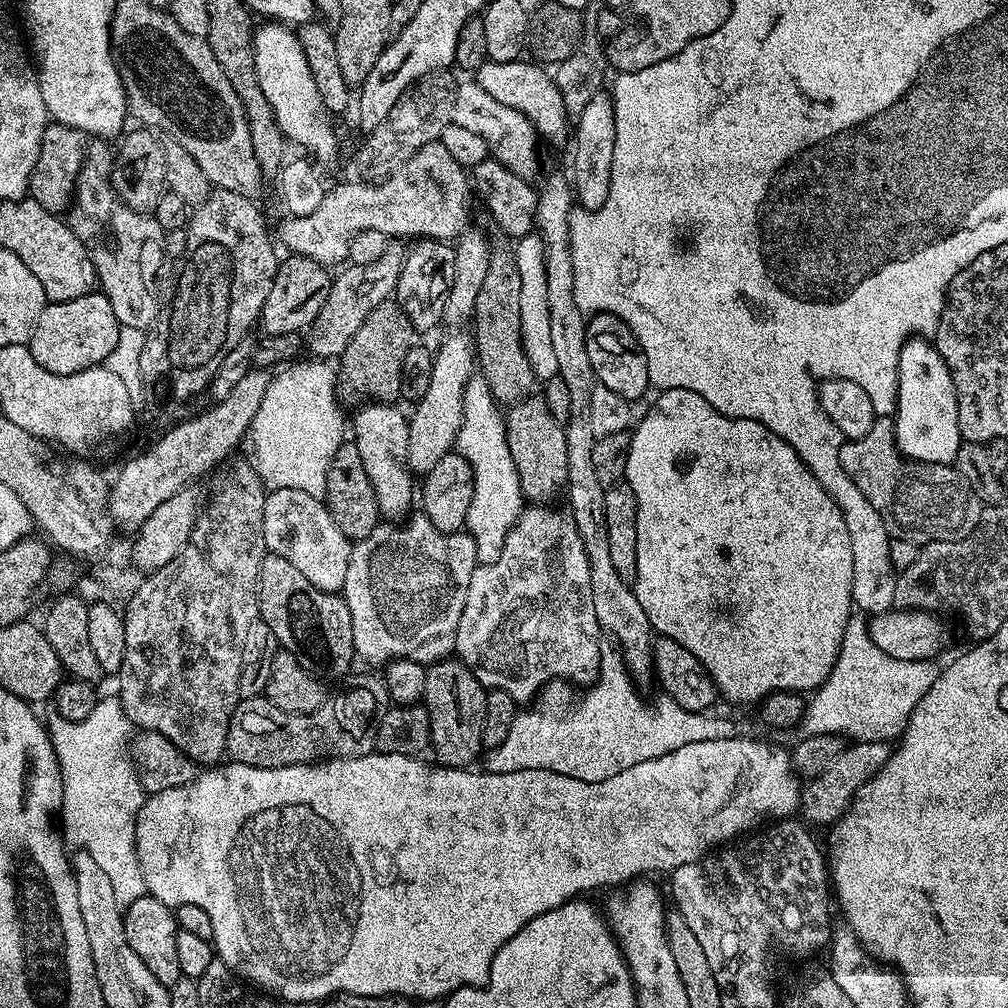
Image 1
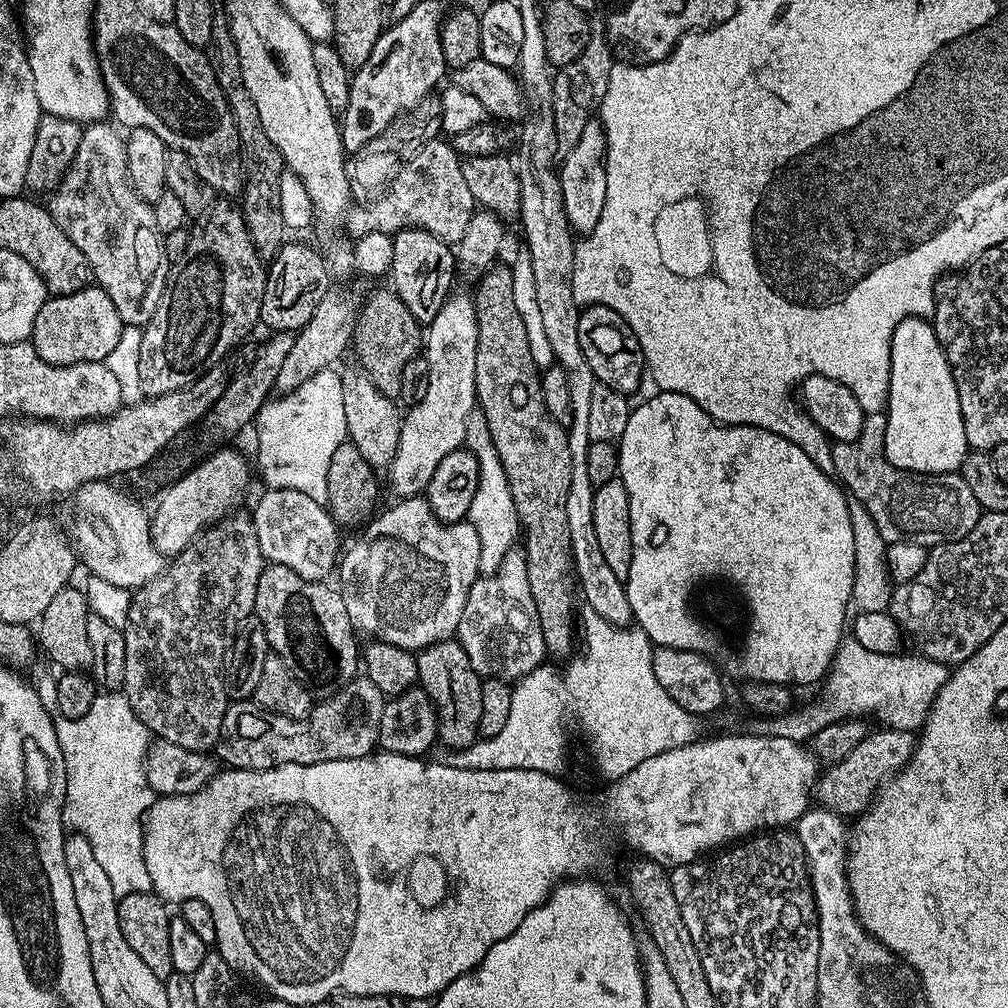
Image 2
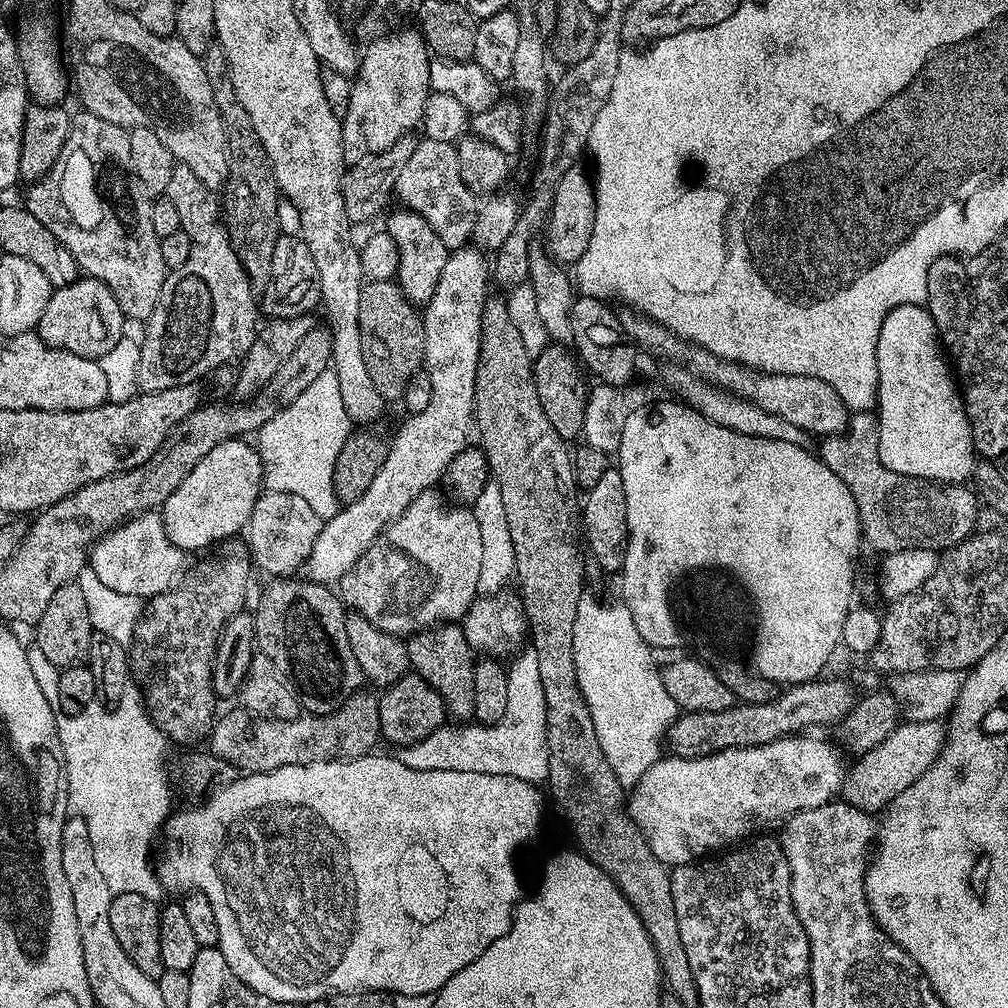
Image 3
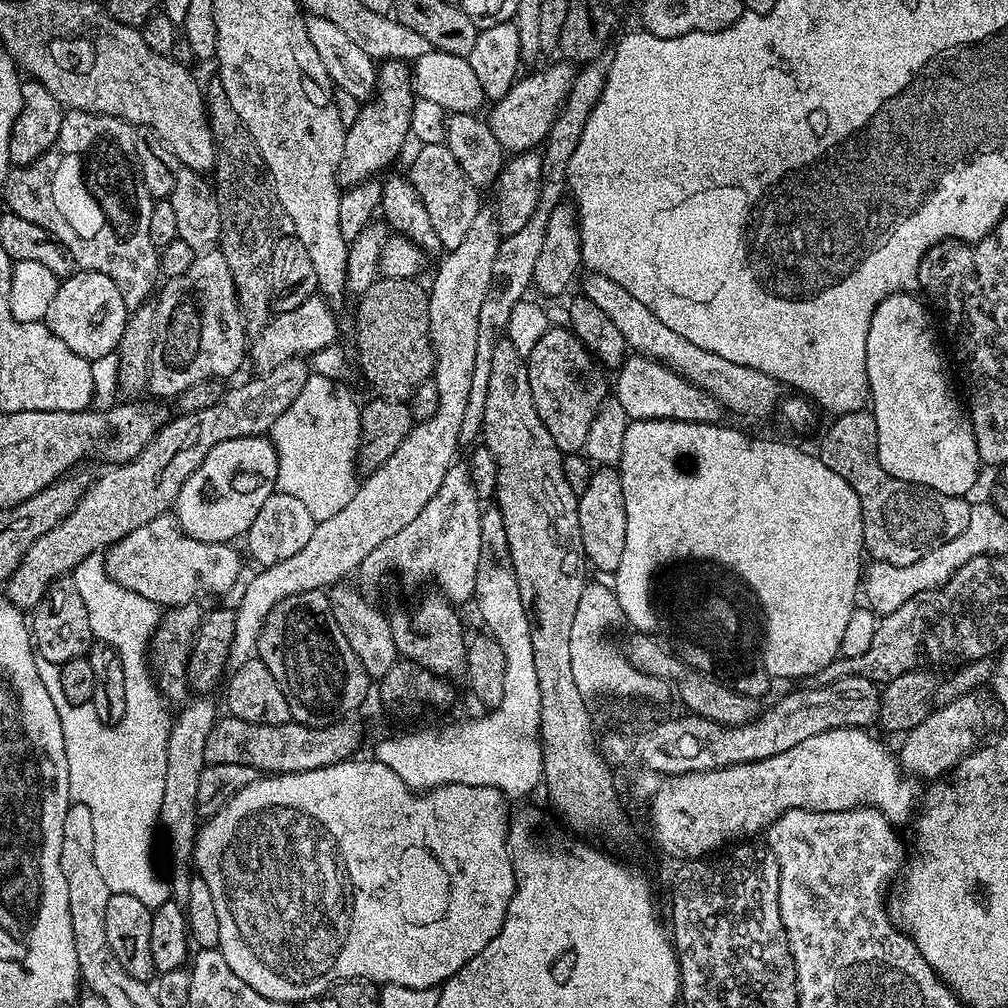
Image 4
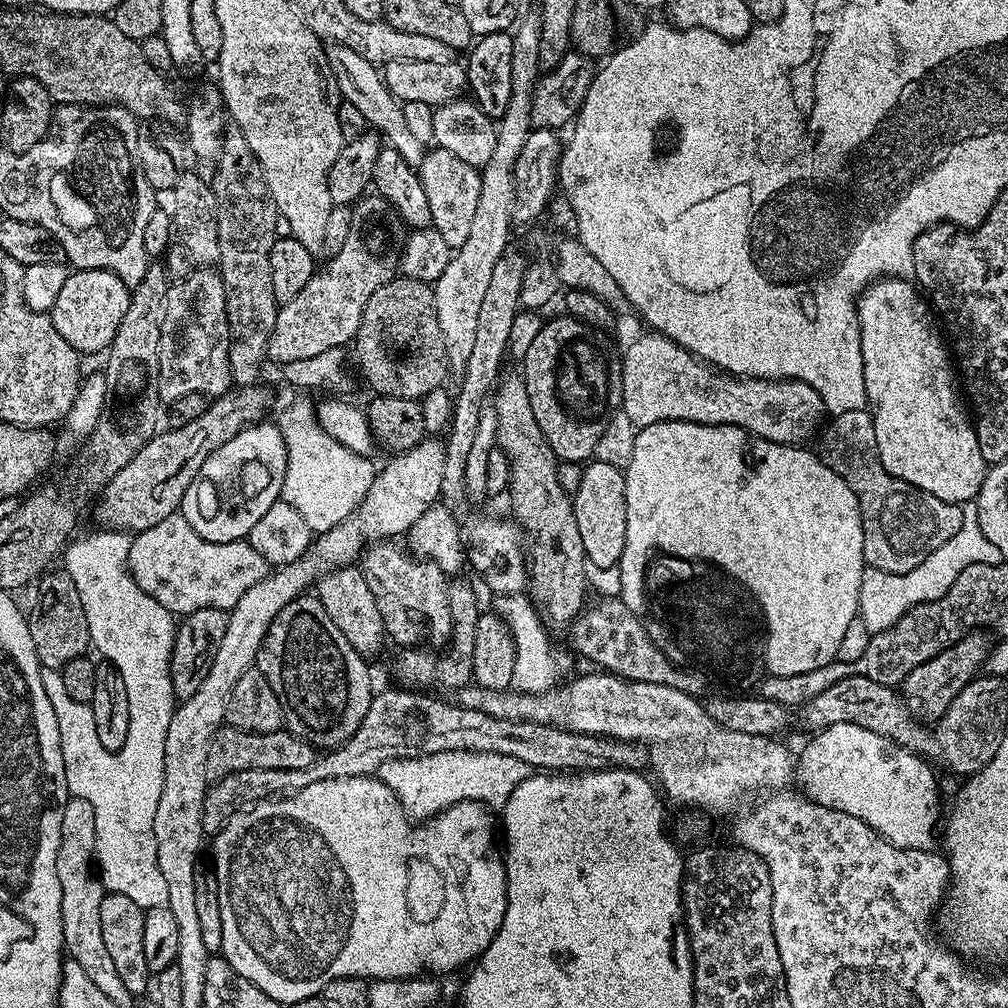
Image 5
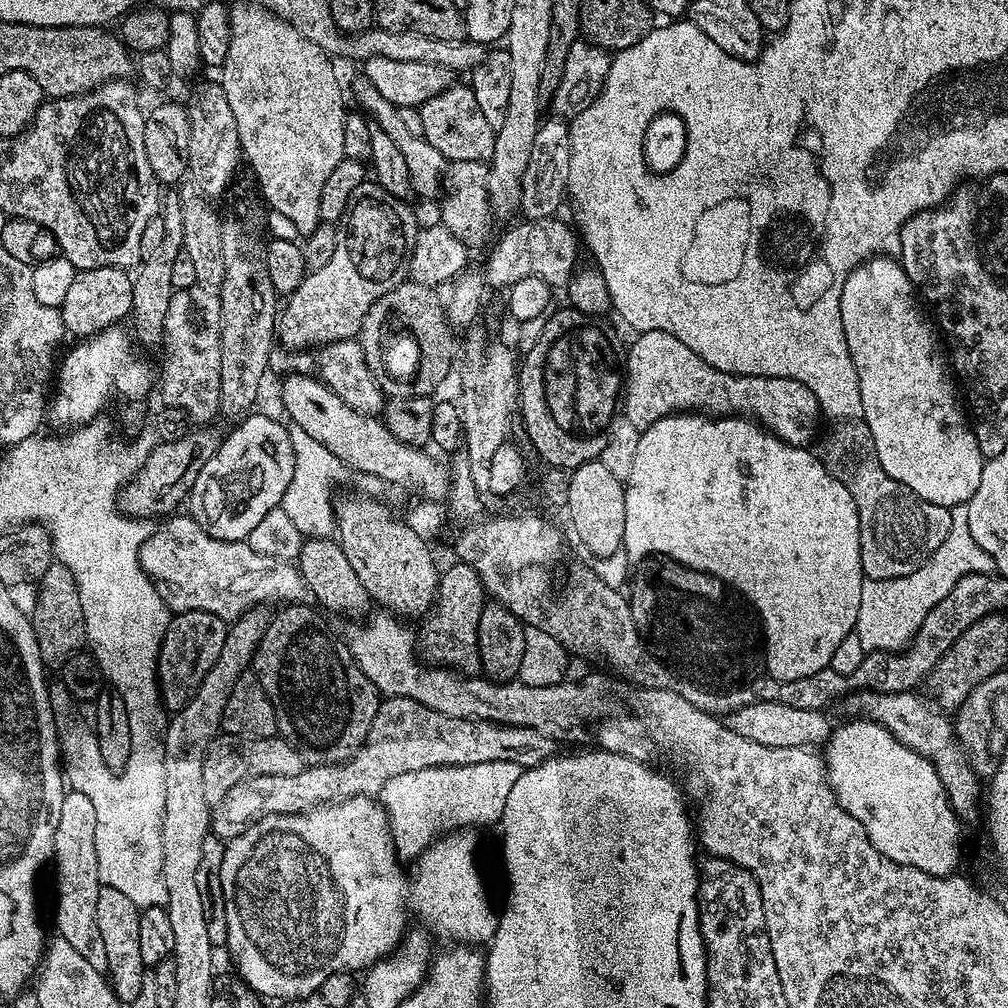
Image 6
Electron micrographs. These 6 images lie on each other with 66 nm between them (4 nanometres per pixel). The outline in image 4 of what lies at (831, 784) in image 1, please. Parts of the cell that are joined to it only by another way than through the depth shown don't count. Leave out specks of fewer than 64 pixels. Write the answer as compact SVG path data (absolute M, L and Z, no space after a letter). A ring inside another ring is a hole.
M975 690L949 699L946 702L949 704L944 704L941 708L939 705L928 713L925 720L918 722L918 726L908 729L903 737L905 740L900 752L898 748L898 759L901 765L909 773L917 772L920 776L936 776L932 778L940 778L951 773L964 757L976 751L983 741L980 739L983 738L984 731L994 727L996 719L1002 715L997 701L991 695L988 697L983 694L983 691Z

